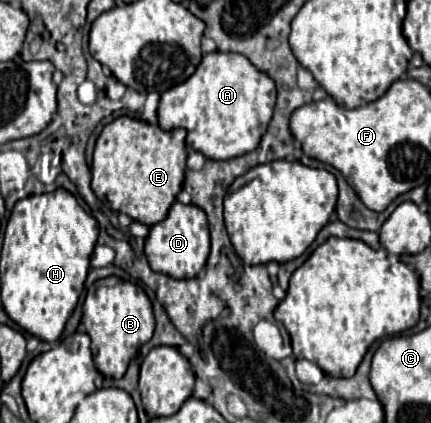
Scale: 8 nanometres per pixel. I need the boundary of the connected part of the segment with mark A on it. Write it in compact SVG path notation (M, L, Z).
M212 52L212 54L204 54L200 66L186 82L174 86L172 90L166 90L160 96L158 124L166 132L174 128L184 128L188 132L186 144L202 152L206 158L230 160L256 150L272 120L274 102L276 102L276 84L272 82L272 78L268 78L268 74L256 70L256 66L252 66L252 62L248 62L248 58L244 58L242 54Z

